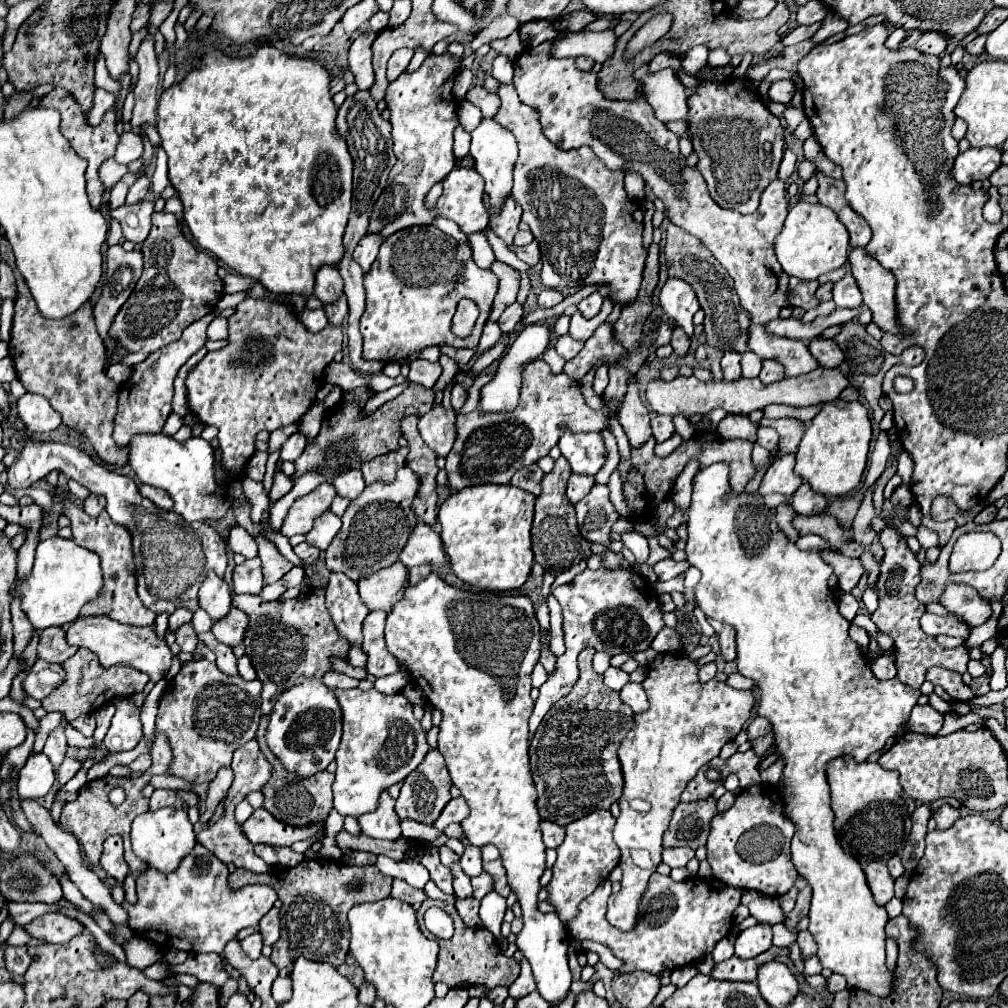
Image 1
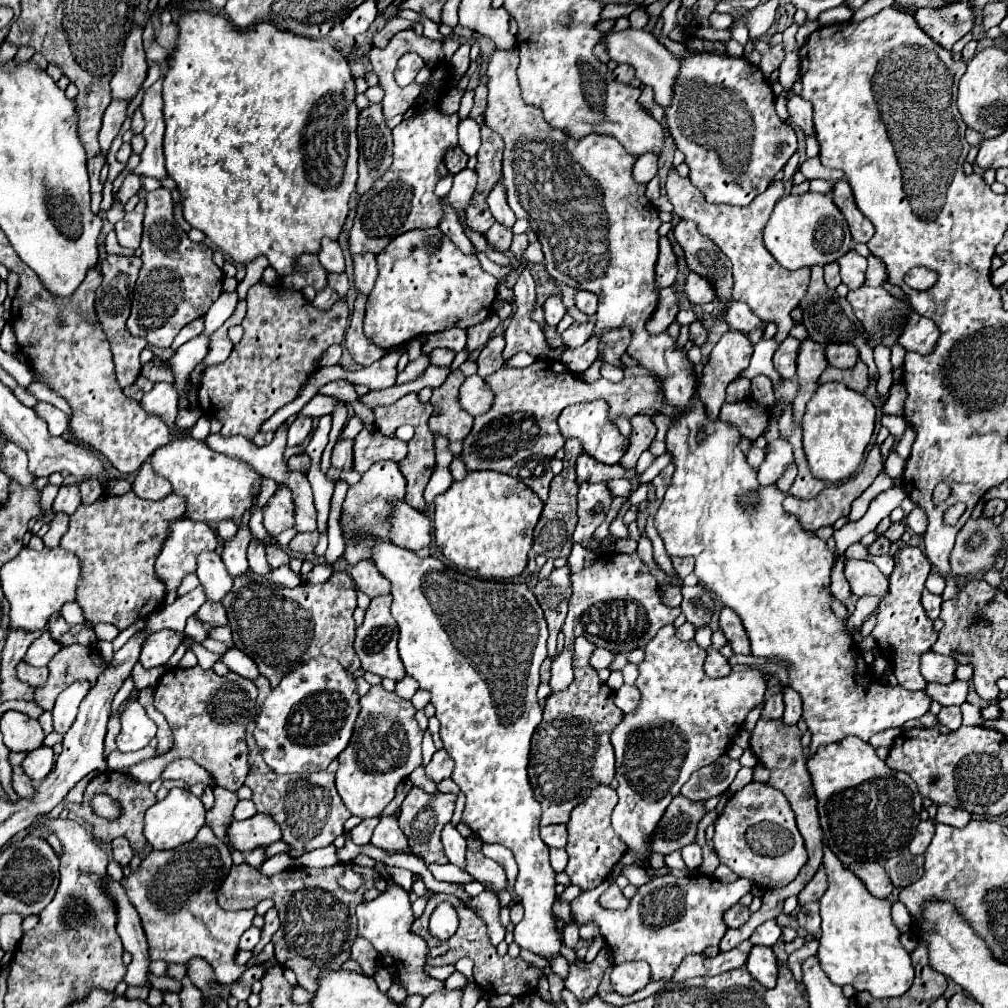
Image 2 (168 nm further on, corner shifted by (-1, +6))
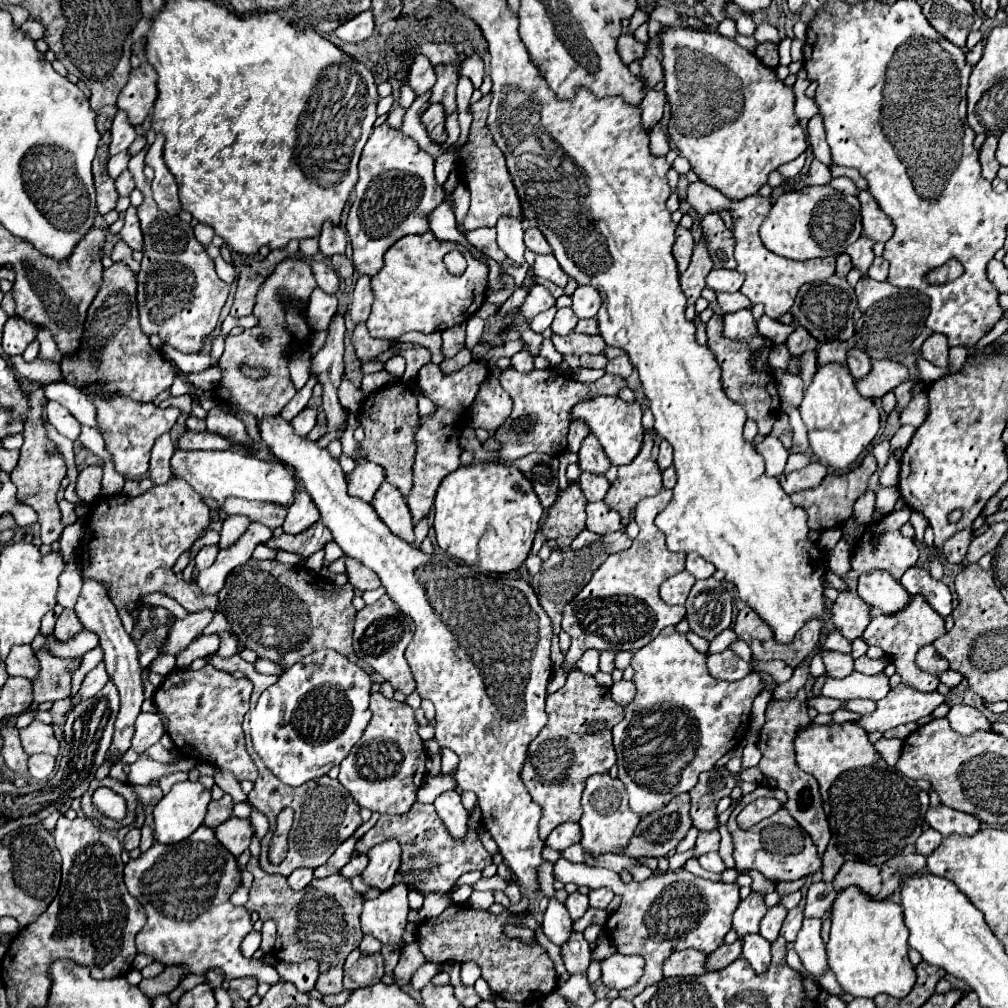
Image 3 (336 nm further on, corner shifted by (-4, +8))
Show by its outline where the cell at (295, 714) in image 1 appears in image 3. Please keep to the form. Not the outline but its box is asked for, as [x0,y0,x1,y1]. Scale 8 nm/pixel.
[250,650,368,786]

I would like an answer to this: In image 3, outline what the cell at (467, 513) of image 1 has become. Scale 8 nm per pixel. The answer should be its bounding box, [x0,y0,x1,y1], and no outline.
[434,462,544,572]

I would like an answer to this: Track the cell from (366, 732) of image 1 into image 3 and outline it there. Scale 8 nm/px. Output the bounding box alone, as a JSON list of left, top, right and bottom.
[340,692,426,814]

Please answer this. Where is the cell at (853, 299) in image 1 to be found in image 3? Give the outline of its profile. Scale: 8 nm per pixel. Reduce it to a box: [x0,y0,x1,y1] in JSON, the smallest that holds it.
[846,236,874,276]

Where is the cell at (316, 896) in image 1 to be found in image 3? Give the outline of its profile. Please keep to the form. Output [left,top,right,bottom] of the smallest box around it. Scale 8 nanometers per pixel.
[244,858,364,994]

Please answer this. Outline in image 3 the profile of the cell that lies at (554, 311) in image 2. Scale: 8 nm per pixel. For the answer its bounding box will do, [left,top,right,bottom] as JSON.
[552,308,578,334]

